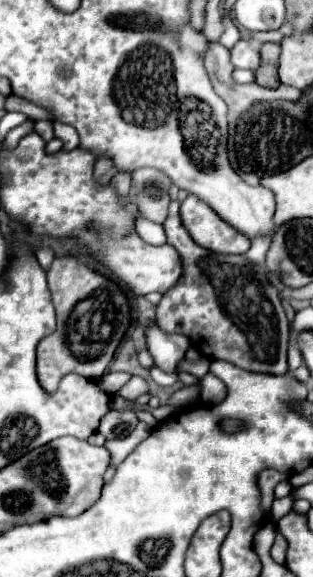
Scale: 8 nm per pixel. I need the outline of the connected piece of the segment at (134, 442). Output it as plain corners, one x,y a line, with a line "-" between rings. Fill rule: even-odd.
139,421
136,426
136,430
128,436
128,438
122,438
122,440
108,440
104,446
110,450
112,454
112,466
118,466
144,438
148,438
150,434
150,428
146,426
146,422

